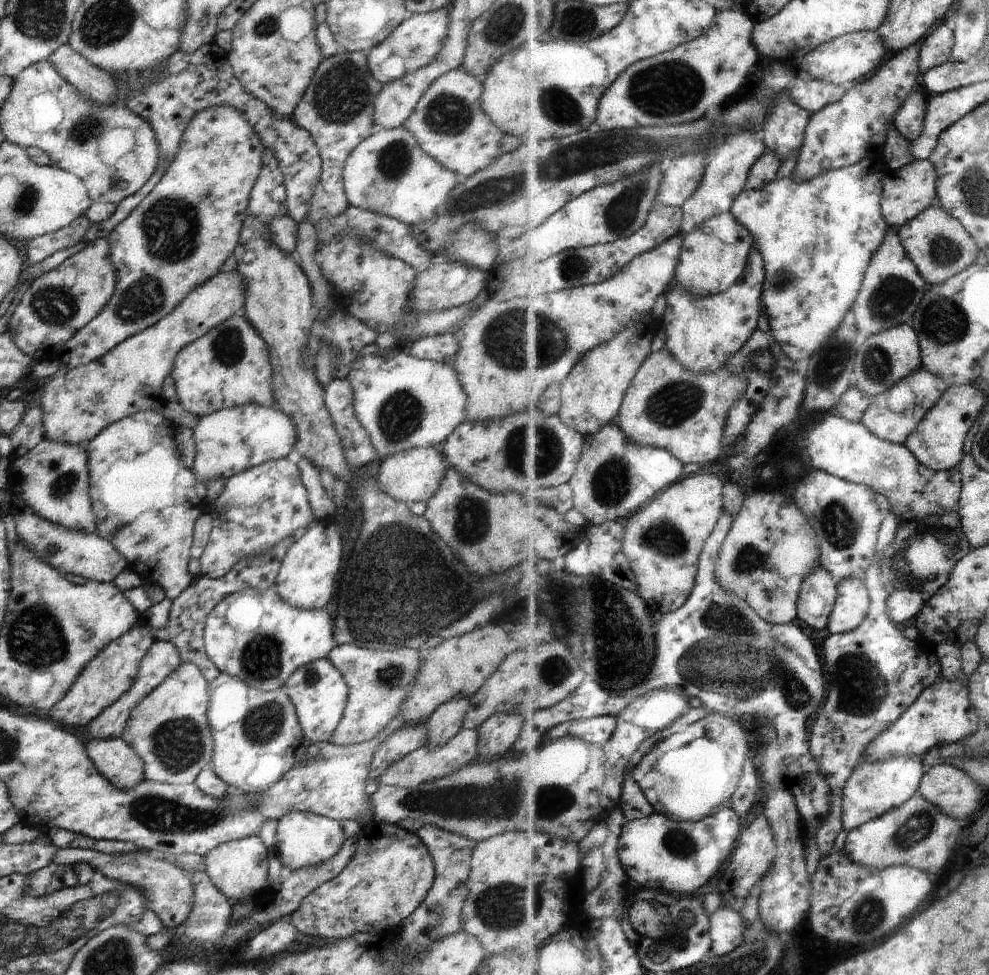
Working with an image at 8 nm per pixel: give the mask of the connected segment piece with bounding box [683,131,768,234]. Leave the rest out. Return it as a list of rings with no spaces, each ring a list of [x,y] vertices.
[[[746,131],[740,135],[734,134],[728,139],[730,139],[728,144],[719,148],[716,151],[717,154],[710,159],[703,186],[699,188],[699,192],[683,206],[685,210],[684,234],[690,234],[697,228],[701,228],[706,221],[710,221],[716,215],[732,212],[735,202],[747,188],[751,170],[768,152],[768,146],[764,142],[762,132]]]

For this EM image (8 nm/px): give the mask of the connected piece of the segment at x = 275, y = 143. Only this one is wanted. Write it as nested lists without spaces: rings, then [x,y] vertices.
[[[214,40],[199,46],[193,53],[178,49],[167,58],[160,70],[161,74],[156,79],[141,83],[140,90],[131,91],[124,102],[126,107],[147,120],[152,127],[159,146],[158,166],[167,169],[174,160],[183,132],[197,112],[223,105],[235,108],[253,126],[264,148],[273,150],[278,159],[286,189],[287,214],[298,224],[306,222],[309,204],[321,173],[320,153],[312,135],[294,121],[272,116],[264,102],[252,96],[234,76],[227,53]]]

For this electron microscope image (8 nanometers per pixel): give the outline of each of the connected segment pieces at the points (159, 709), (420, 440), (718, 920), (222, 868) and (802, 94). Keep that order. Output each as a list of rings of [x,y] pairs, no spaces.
[[[180,663],[172,674],[169,674],[132,709],[121,739],[132,747],[145,764],[146,781],[169,785],[192,784],[201,770],[210,767],[214,745],[207,717],[209,702],[209,684],[202,671],[195,664]]]
[[[386,352],[359,356],[351,364],[348,382],[353,392],[356,418],[368,433],[372,446],[380,456],[390,456],[408,449],[434,447],[467,420],[466,393],[452,366],[436,361],[425,361],[410,352]]]
[[[722,908],[712,922],[714,954],[724,956],[738,950],[747,940],[747,923],[743,915],[731,908]]]
[[[250,836],[221,844],[206,856],[206,874],[212,884],[231,902],[238,903],[262,890],[267,884],[268,848],[260,837]]]
[[[797,78],[795,86],[792,88],[793,99],[812,114],[841,101],[846,96],[847,91],[847,86],[816,78],[813,80]]]

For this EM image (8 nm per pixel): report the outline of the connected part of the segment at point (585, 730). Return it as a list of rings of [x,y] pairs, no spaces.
[[[604,715],[592,720],[578,720],[572,724],[564,724],[564,736],[580,734],[590,742],[608,744],[617,730],[619,718],[617,715]]]

